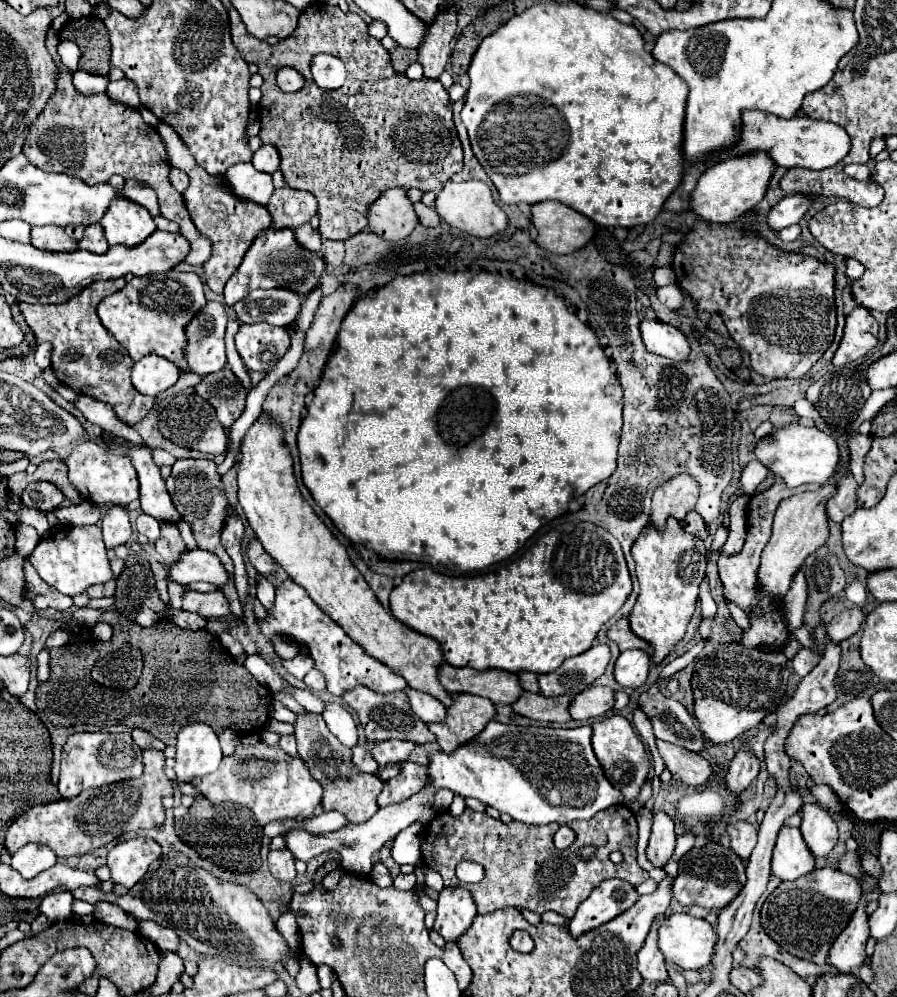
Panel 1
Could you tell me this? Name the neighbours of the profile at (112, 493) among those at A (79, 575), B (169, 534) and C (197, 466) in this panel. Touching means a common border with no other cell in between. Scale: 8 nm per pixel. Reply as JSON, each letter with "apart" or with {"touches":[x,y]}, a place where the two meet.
{"A":"apart","B":"apart","C":"apart"}

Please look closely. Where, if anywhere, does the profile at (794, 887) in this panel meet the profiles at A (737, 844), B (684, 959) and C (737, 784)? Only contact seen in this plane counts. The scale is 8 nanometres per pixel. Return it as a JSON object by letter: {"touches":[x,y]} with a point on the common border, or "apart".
{"A":"apart","B":"apart","C":"apart"}

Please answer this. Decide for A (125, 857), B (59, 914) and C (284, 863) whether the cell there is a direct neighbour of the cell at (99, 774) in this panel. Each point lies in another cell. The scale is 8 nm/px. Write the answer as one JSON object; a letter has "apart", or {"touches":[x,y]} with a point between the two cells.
{"A":"apart","B":"apart","C":"apart"}

